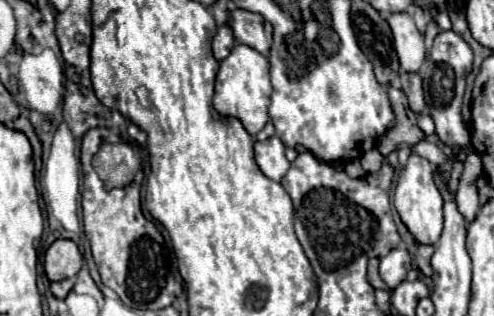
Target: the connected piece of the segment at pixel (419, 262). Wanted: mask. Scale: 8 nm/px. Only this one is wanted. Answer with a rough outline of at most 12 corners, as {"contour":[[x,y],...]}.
{"contour":[[420,244],[414,262],[424,276],[432,276],[430,268],[434,246]]}

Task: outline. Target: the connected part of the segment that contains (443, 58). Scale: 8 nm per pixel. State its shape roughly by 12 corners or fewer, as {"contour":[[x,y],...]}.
{"contour":[[440,32],[420,70],[424,100],[446,146],[466,146],[462,122],[472,50]]}

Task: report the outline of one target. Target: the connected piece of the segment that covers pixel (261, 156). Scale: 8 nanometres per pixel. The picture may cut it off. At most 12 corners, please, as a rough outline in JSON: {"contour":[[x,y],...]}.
{"contour":[[278,136],[256,142],[262,174],[280,182],[290,168]]}

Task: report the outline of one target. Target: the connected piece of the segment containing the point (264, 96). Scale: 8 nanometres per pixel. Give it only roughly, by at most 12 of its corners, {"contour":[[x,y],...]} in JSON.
{"contour":[[236,44],[214,108],[256,136],[268,122],[268,58]]}

